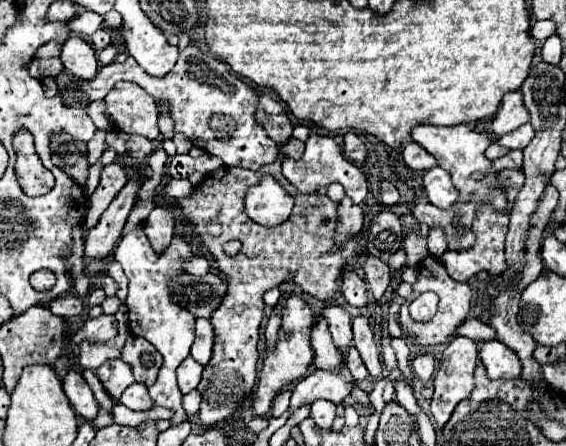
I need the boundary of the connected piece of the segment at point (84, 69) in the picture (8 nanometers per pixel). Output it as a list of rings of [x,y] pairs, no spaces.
[[[71,36],[63,44],[61,62],[65,70],[79,80],[93,80],[97,74],[97,58],[93,48],[79,36]]]

